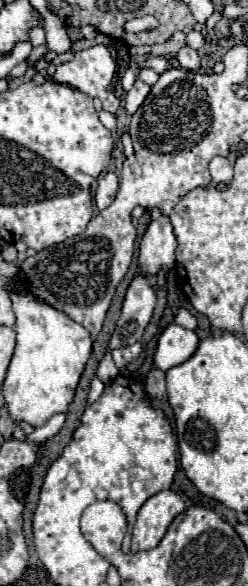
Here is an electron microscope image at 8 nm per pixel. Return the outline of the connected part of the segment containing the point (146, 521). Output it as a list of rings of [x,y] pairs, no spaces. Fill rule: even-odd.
[[[162,490],[150,496],[138,510],[136,524],[132,528],[132,546],[130,552],[150,550],[160,544],[162,536],[168,530],[168,524],[184,512],[186,504],[174,490]]]

